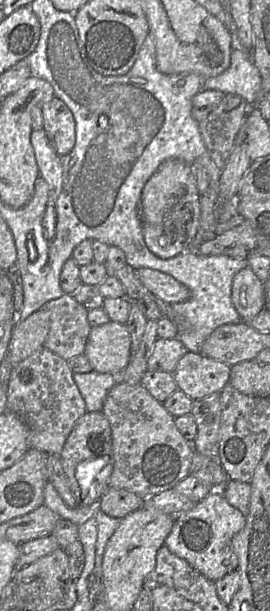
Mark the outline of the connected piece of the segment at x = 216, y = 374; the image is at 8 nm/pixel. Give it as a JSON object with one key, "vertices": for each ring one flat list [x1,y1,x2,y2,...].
{"vertices":[[186,351,172,374,178,390,195,401,220,393,229,381,230,370,221,361]]}

